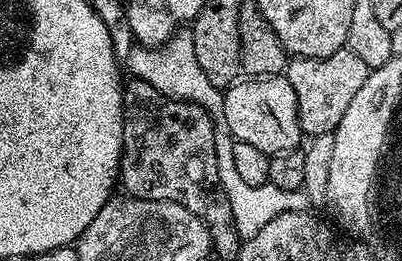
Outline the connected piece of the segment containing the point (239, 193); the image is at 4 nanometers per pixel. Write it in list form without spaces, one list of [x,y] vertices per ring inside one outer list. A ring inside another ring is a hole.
[[[189,28],[179,29],[163,45],[151,47],[135,44],[134,50],[128,55],[124,65],[128,73],[128,68],[130,68],[129,76],[131,78],[144,79],[148,83],[152,83],[152,87],[156,87],[156,91],[160,91],[166,97],[180,99],[181,101],[195,101],[197,105],[203,105],[210,112],[210,117],[214,120],[214,138],[216,139],[216,159],[218,160],[220,183],[226,193],[228,203],[232,207],[232,219],[236,223],[239,238],[245,239],[256,235],[256,231],[260,231],[260,227],[264,227],[264,223],[276,219],[276,215],[284,215],[288,211],[304,213],[311,208],[308,195],[301,189],[284,191],[269,183],[253,186],[240,179],[239,172],[236,171],[233,163],[235,140],[230,136],[230,130],[226,127],[224,111],[222,110],[223,90],[214,85],[212,79],[208,79],[208,75],[204,75],[204,67],[200,67],[200,59],[196,59],[194,34]]]

